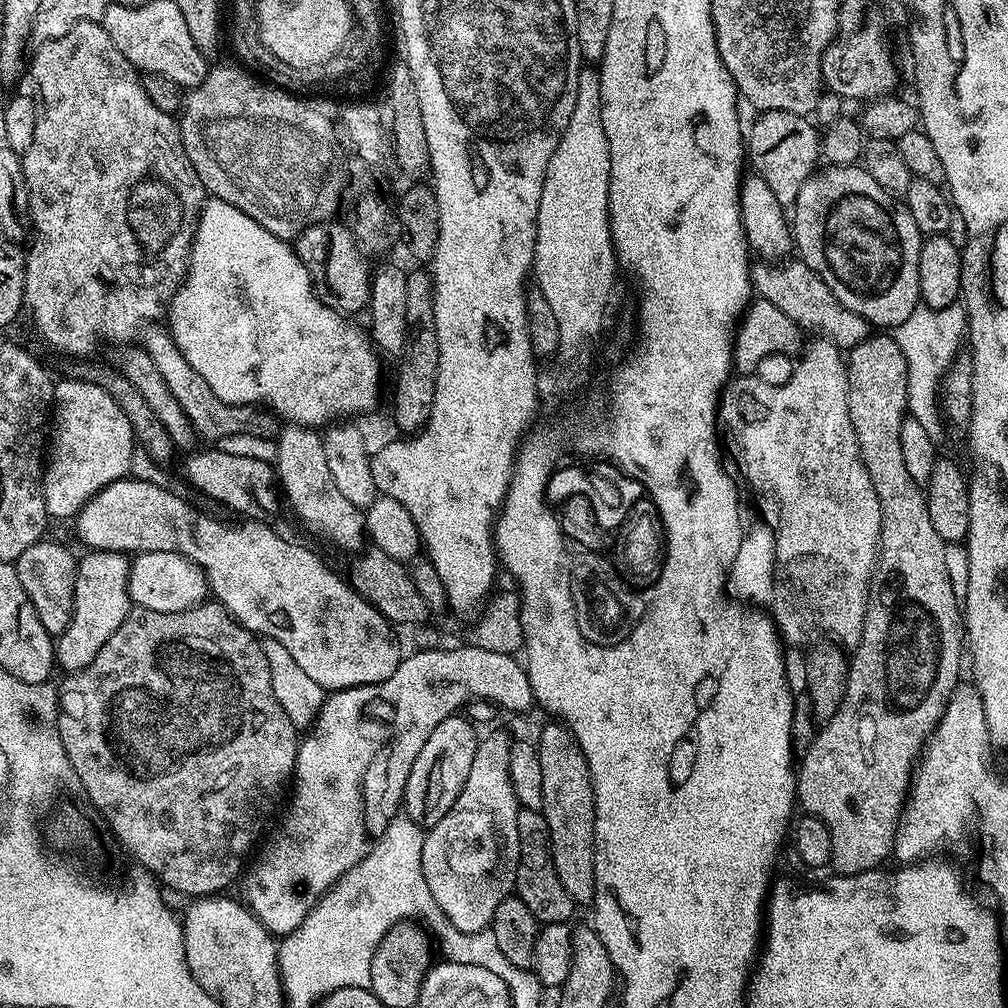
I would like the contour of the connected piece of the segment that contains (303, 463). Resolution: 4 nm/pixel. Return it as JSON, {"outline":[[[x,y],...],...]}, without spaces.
{"outline":[[[288,424],[276,440],[276,460],[274,467],[283,495],[292,503],[300,520],[316,536],[337,544],[344,552],[356,554],[365,547],[366,529],[364,512],[354,506],[338,491],[334,477],[330,474],[330,465],[326,463],[323,435],[315,428],[306,428],[303,424]]]}

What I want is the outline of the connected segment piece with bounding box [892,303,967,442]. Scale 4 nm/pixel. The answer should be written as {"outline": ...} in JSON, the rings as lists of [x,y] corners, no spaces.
{"outline":[[[959,303],[951,304],[948,307],[932,308],[925,304],[916,306],[914,313],[910,314],[906,322],[902,322],[893,331],[893,336],[898,342],[899,349],[906,357],[907,370],[907,406],[909,415],[915,418],[925,428],[926,434],[936,441],[943,441],[946,422],[939,405],[940,391],[944,376],[952,367],[953,362],[959,357],[960,344],[963,345],[967,333],[967,312]]]}

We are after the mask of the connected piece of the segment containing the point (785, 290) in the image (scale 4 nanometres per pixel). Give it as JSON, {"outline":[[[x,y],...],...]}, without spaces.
{"outline":[[[799,258],[789,259],[787,262],[756,262],[751,265],[750,275],[755,295],[761,300],[768,300],[782,314],[799,324],[801,329],[812,331],[812,334],[819,334],[823,339],[835,344],[841,350],[851,350],[858,346],[870,334],[870,325],[866,318],[854,314],[822,282],[822,278],[810,266],[806,266]]]}

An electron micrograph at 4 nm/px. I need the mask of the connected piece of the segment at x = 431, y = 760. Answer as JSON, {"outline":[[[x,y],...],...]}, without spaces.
{"outline":[[[460,714],[450,715],[438,722],[438,726],[434,726],[434,734],[430,734],[430,738],[426,738],[426,746],[422,746],[422,754],[414,758],[414,766],[406,782],[402,808],[421,828],[427,830],[434,827],[447,814],[450,806],[454,806],[462,786],[466,786],[466,778],[470,774],[470,765],[474,762],[478,743],[475,731],[477,729],[471,720]]]}

